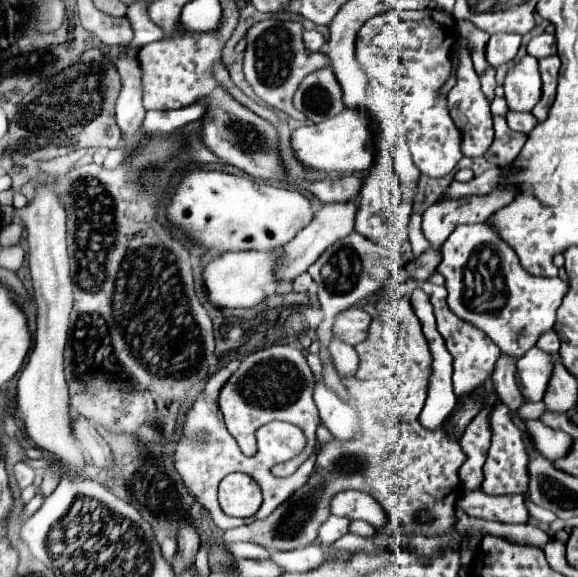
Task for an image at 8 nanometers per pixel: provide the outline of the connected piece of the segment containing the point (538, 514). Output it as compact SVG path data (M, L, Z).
M527 496L527 508L529 508L529 512L531 512L531 516L533 516L535 522L547 522L547 524L551 524L551 522L557 520L555 514L551 514L551 512L547 512L547 510L537 508L535 504L531 504L531 502L529 502L529 496Z

